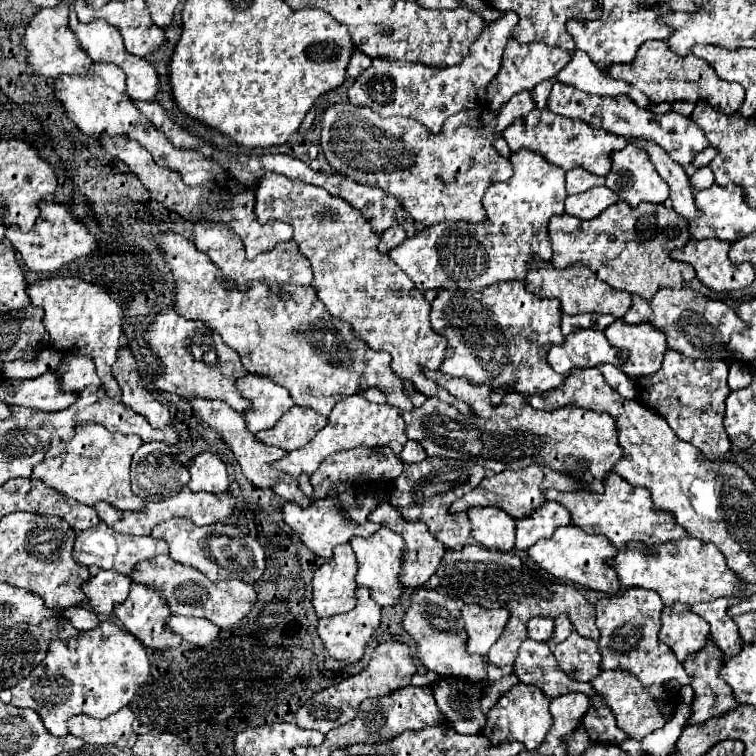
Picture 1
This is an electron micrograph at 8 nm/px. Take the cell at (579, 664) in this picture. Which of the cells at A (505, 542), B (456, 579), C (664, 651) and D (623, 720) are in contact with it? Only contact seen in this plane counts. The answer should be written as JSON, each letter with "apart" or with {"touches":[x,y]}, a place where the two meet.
{"A":"apart","B":{"touches":[585,637]},"C":{"touches":[600,656]},"D":{"touches":[596,676]}}

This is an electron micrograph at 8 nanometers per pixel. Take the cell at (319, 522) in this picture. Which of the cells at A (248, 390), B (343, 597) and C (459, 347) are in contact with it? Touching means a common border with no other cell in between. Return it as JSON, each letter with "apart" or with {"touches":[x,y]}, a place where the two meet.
{"A":"apart","B":{"touches":[334,548]},"C":"apart"}

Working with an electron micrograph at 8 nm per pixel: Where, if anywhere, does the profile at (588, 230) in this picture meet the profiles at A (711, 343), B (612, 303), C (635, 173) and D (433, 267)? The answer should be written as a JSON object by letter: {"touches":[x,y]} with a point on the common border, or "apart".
{"A":{"touches":[657,291]},"B":{"touches":[594,273]},"C":{"touches":[639,204]},"D":{"touches":[549,235]}}

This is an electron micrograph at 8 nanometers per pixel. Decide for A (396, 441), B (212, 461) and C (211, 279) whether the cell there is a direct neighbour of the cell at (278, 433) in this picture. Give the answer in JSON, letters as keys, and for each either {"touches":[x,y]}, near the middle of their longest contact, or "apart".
{"A":{"touches":[311,439]},"B":"apart","C":{"touches":[312,408]}}

